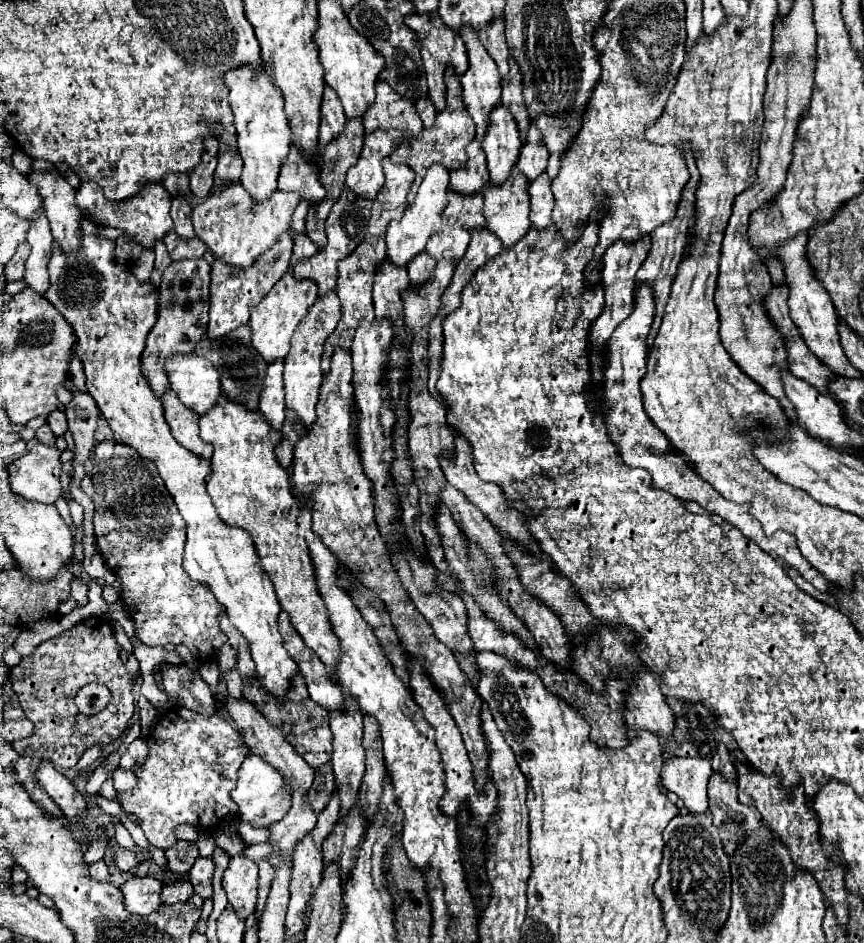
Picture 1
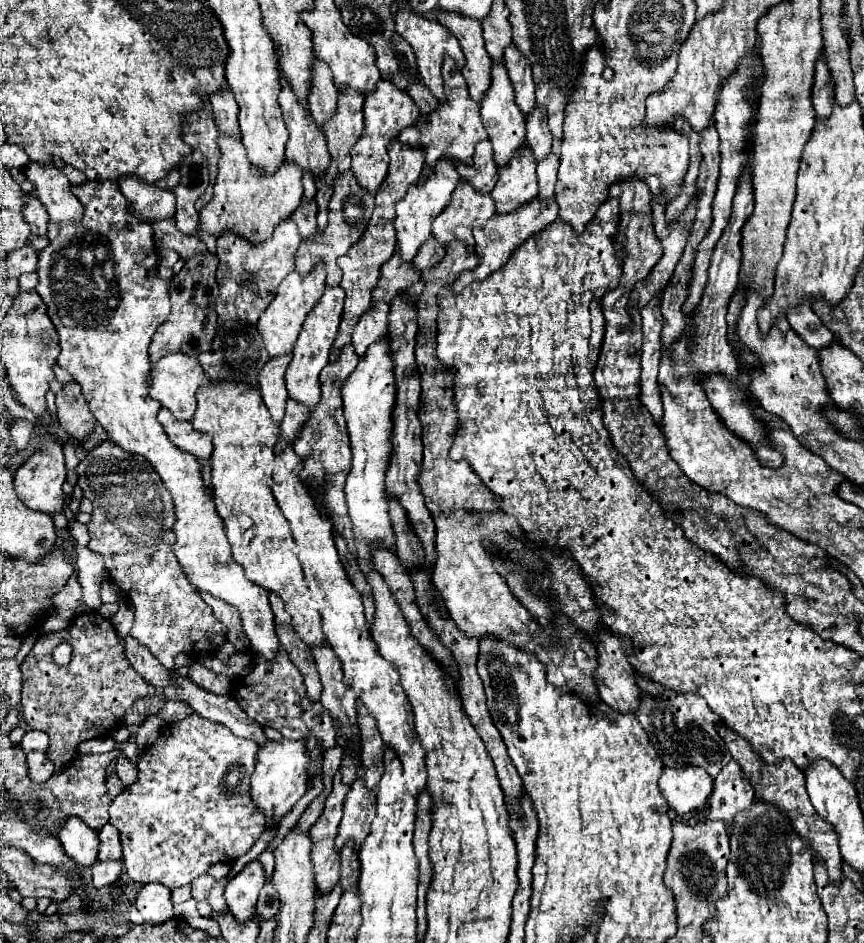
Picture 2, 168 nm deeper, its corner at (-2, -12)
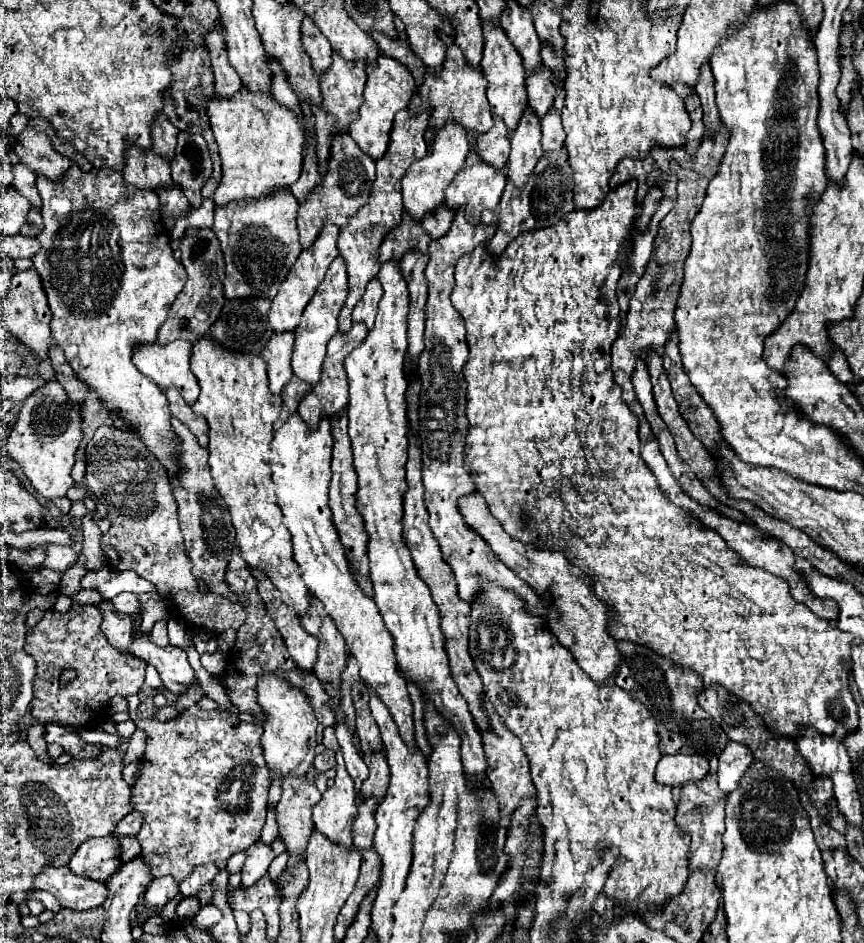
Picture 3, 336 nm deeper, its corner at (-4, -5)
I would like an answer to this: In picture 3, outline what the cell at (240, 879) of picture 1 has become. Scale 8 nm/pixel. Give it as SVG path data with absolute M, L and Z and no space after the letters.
M261 841L253 843L247 849L247 859L245 859L245 865L243 865L243 871L241 871L241 877L243 877L241 885L249 887L255 881L259 881L267 873L273 859L275 859L275 853L273 853L271 845L265 845Z

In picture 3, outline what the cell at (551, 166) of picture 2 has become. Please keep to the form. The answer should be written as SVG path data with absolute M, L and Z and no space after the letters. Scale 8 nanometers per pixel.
M551 109L543 117L541 127L543 127L543 139L541 139L543 149L545 151L559 151L559 147L563 147L563 141L565 141L565 131L561 125L561 113L557 109Z

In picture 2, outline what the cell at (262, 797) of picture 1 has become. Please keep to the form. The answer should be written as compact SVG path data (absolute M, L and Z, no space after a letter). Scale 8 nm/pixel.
M267 740L265 746L259 748L257 766L251 774L251 800L257 810L265 816L265 828L277 830L279 822L291 812L295 802L307 792L307 764L309 756L305 754L305 740Z

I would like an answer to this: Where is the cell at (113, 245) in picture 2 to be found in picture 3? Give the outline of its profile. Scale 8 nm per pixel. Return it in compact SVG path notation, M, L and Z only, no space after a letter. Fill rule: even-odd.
M71 165L59 183L39 175L37 189L43 199L41 215L45 227L37 235L41 249L31 257L31 261L41 275L49 307L53 311L53 339L65 351L67 363L79 379L103 399L107 409L115 411L133 427L135 435L143 439L151 453L159 455L159 461L173 477L179 457L175 447L179 441L173 437L169 427L171 413L167 407L167 397L149 377L141 375L131 361L135 345L153 343L157 339L157 331L165 323L171 303L187 281L185 267L173 257L169 247L169 233L165 231L159 215L157 191L131 187L125 183L123 173L115 173L113 169L91 169L85 173L77 165ZM51 197L69 199L71 209L57 213L51 207Z

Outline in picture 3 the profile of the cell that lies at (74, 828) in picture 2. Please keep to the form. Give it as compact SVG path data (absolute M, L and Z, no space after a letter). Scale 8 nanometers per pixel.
M109 835L109 837L99 837L99 839L87 839L87 843L83 843L79 851L75 851L69 863L69 869L75 875L105 883L123 865L119 855L121 855L121 847L115 837Z

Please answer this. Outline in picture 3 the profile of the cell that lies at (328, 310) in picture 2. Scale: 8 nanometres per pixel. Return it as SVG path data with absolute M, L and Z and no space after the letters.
M335 257L335 261L331 263L331 267L327 269L327 275L323 279L323 283L317 287L315 297L311 299L311 303L305 307L303 317L299 327L295 329L295 351L293 351L293 373L315 385L321 377L321 365L323 365L323 357L325 357L325 349L327 343L331 339L331 335L335 335L337 331L337 315L345 303L347 297L347 271L345 271L345 261L341 257Z

